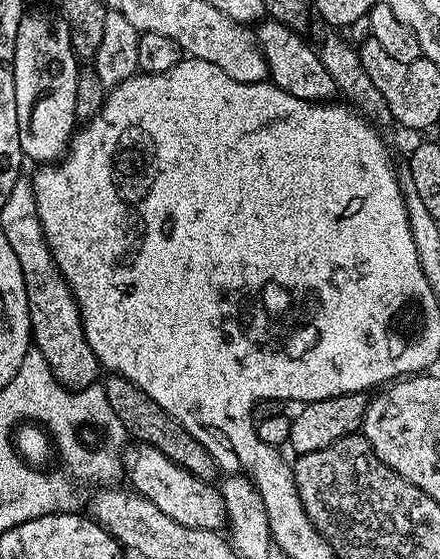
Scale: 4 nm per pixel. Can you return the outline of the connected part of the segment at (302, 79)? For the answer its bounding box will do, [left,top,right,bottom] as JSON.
[257,20,337,104]

